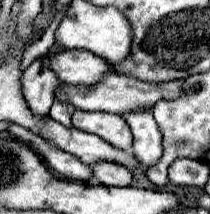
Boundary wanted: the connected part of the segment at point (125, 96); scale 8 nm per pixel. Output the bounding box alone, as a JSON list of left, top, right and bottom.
[55,71,183,115]

